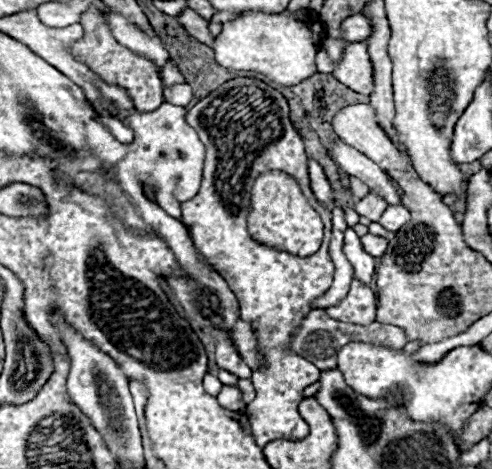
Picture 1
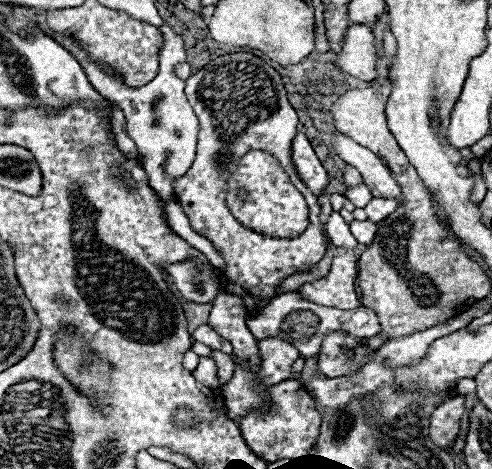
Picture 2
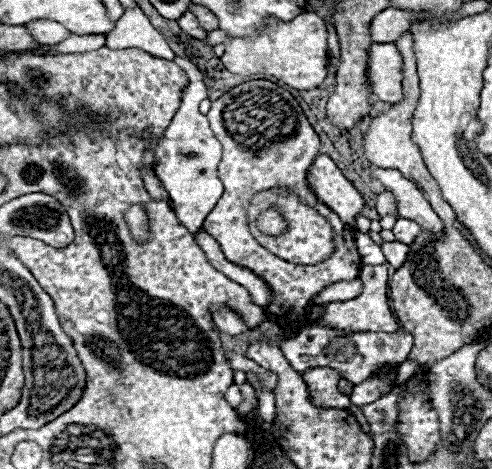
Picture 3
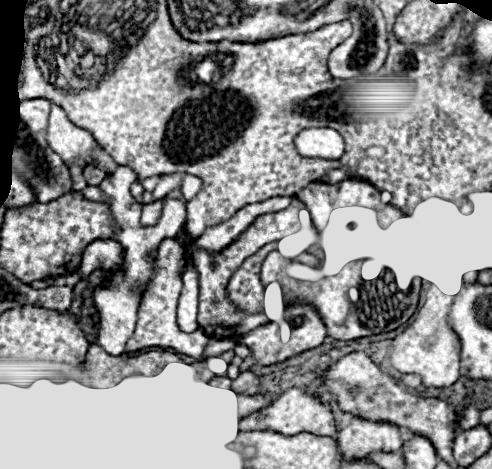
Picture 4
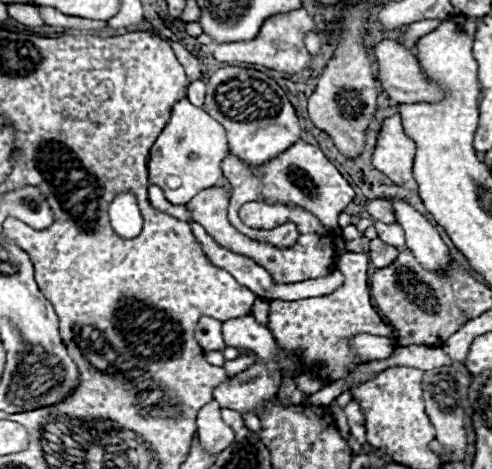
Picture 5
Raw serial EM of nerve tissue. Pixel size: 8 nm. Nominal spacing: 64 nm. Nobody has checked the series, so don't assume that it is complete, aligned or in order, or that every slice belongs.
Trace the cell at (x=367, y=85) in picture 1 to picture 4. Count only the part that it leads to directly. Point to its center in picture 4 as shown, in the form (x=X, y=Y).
(x=361, y=436)

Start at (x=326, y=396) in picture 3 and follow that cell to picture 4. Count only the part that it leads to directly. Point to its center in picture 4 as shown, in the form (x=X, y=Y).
(x=108, y=255)

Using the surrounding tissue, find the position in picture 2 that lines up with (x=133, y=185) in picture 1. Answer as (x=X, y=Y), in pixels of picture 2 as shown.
(x=122, y=157)

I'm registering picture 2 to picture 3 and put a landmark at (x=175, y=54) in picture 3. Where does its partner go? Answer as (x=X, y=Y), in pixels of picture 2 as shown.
(x=161, y=17)

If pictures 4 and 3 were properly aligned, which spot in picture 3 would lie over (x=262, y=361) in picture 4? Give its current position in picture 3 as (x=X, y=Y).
(x=364, y=202)

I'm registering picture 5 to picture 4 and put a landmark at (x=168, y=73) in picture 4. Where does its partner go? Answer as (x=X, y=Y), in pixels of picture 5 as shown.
(x=107, y=379)

